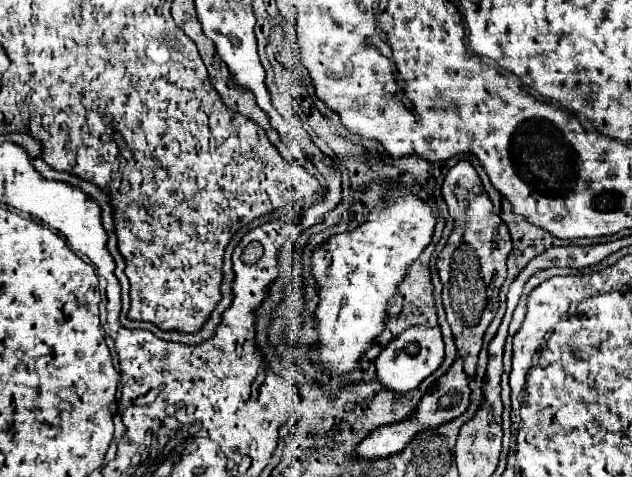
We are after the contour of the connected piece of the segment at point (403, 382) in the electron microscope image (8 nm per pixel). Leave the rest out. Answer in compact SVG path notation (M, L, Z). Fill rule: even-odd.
M409 327L393 337L377 357L377 377L383 387L393 391L413 391L425 377L429 377L443 361L443 337L439 327Z

